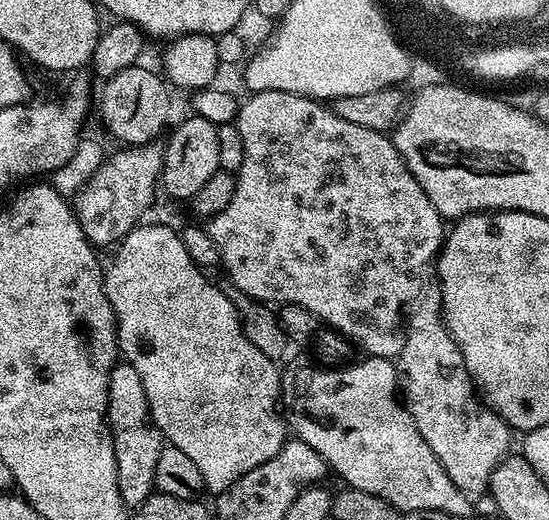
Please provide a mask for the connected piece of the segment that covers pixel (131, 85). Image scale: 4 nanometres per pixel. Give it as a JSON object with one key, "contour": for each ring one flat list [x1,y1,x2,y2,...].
{"contour":[[141,66,128,67,123,69,123,73,104,80,102,87,105,88,101,91,101,119,105,122,106,129,118,139,118,144,131,147,142,147,144,143,160,140,170,126,170,88,158,72,157,76,155,72]]}

